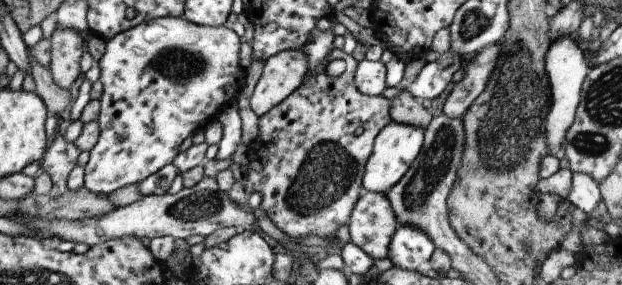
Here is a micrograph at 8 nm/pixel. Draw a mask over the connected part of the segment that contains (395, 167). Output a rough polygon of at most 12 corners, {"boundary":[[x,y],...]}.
{"boundary":[[392,120],[374,137],[361,179],[385,193],[422,148],[423,130]]}

